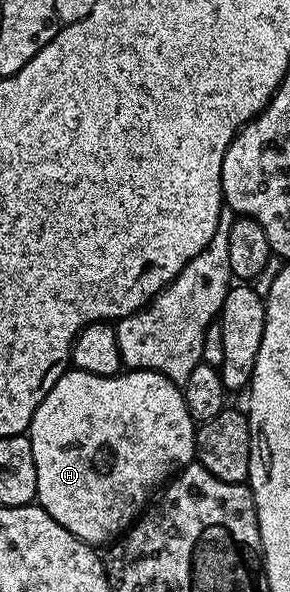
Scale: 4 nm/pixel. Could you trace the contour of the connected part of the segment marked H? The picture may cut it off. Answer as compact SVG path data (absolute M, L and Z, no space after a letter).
M69 368L63 373L61 380L57 380L57 384L53 384L53 388L49 388L49 396L45 396L45 400L41 400L41 404L31 421L29 437L33 448L33 464L37 464L38 505L42 506L45 512L49 512L49 516L53 516L53 520L57 520L57 524L61 524L82 542L95 548L99 548L102 542L108 541L107 543L110 543L112 540L118 539L142 515L145 507L152 501L153 495L164 483L174 478L190 462L196 461L196 429L197 424L189 416L189 408L183 399L182 389L157 372L152 370L127 370L113 376L97 376L93 372Z

